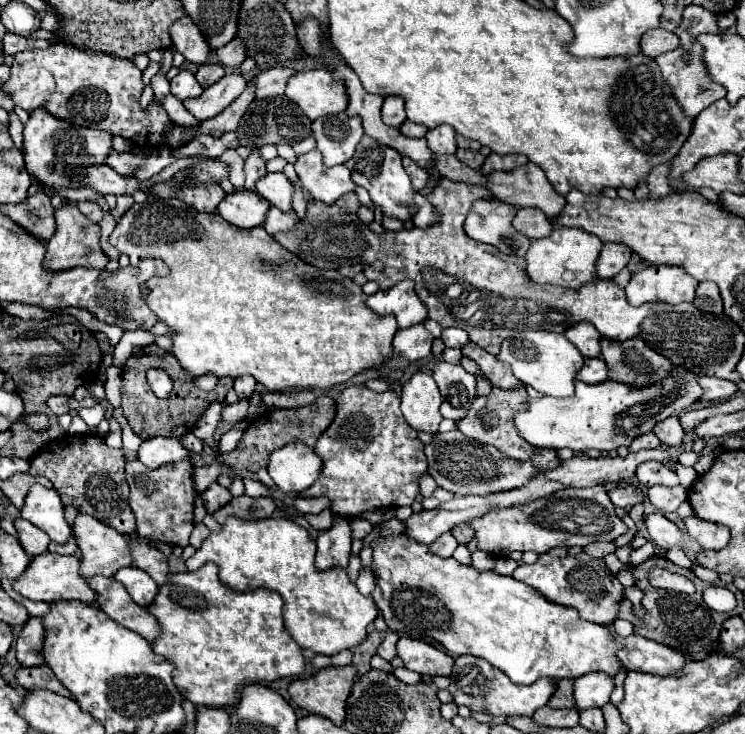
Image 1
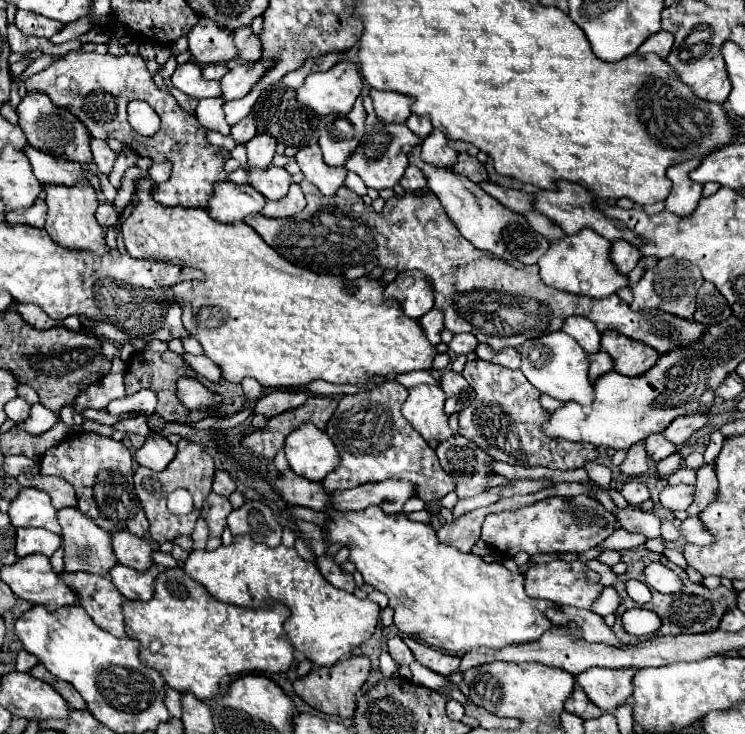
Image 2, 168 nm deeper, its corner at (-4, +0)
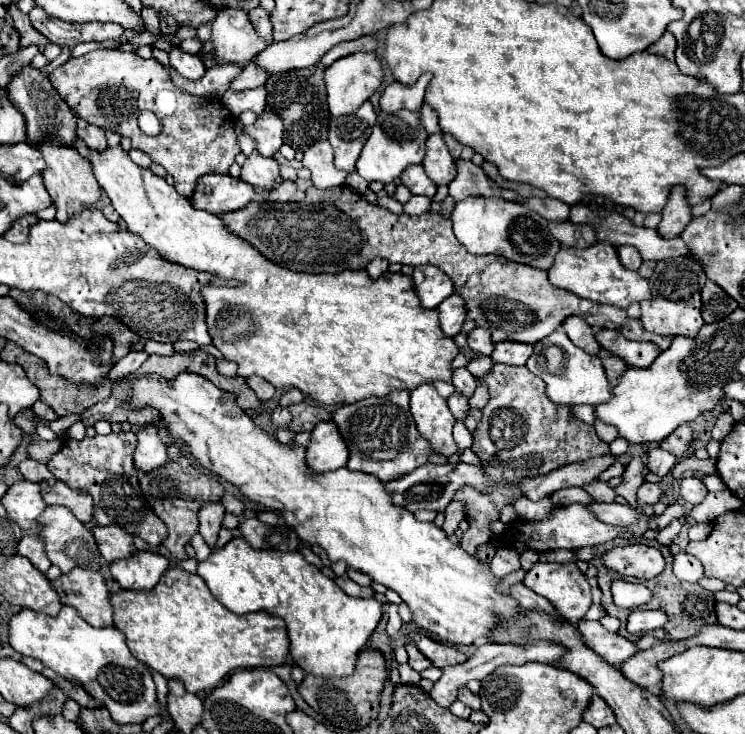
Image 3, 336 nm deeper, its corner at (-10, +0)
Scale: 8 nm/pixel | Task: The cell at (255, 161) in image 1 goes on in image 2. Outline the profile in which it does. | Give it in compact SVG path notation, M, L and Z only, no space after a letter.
M266 133L254 135L248 143L248 165L250 167L268 167L272 163L272 157L276 153L276 139Z

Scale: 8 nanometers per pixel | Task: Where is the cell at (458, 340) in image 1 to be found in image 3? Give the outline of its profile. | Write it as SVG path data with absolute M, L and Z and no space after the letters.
M472 329L468 333L468 347L478 353L478 355L490 355L492 353L492 341L490 341L490 333L482 331L482 329Z

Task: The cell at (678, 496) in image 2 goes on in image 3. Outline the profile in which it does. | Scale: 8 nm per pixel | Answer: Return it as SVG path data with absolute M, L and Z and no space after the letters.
M684 479L680 481L680 499L690 505L700 505L704 497L708 495L708 489L702 485L700 479Z

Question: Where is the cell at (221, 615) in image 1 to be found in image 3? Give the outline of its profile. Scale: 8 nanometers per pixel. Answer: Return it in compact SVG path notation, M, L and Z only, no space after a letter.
M170 567L152 591L120 589L112 593L112 605L114 627L126 635L126 645L132 651L132 655L144 665L148 665L152 671L162 673L166 679L180 679L190 693L216 689L222 683L222 679L236 669L282 665L290 653L290 641L282 617L264 611L236 615L212 597L200 575L186 573L178 567Z

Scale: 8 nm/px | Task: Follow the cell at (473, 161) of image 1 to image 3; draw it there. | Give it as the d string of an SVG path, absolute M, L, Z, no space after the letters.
M456 161L458 175L456 179L448 185L450 195L458 201L468 195L480 195L480 197L502 197L506 191L500 189L484 171L482 167L474 165L472 161Z

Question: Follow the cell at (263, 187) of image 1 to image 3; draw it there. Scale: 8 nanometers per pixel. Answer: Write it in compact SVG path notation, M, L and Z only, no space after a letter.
M252 153L242 165L240 179L262 189L274 189L276 179L280 177L280 165L276 159L262 157L260 153Z

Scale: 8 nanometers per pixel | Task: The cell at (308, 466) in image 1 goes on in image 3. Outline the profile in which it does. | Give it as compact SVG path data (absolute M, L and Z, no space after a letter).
M318 423L312 431L310 443L306 445L306 465L314 473L326 473L348 463L348 449L344 439L340 439L338 427L328 423Z

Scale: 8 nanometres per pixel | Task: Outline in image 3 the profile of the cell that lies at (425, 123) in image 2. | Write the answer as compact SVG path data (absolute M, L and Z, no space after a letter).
M422 105L422 109L420 109L420 121L422 121L422 125L424 125L424 129L426 129L426 133L428 135L432 135L432 133L440 133L440 127L438 127L438 115L436 115L436 111L430 107L430 105Z

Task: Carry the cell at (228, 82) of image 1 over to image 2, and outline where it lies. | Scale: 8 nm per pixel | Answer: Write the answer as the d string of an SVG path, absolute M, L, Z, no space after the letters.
M242 63L236 65L234 69L230 69L222 79L222 91L224 91L224 99L240 99L242 95L248 95L250 89L254 89L254 83L258 83L258 79L262 77L262 71L266 71L266 67L270 67L270 63Z

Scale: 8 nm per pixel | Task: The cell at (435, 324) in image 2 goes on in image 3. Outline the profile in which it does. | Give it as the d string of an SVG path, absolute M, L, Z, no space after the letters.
M450 295L448 299L444 299L438 307L438 319L440 319L440 329L446 337L454 337L460 333L464 317L466 317L466 309L464 309L464 299L460 299L458 295Z

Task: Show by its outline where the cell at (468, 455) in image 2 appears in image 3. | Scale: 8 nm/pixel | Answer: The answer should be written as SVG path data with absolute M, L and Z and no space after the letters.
M452 501L448 507L446 507L446 521L442 525L442 529L452 535L456 529L458 529L458 523L464 519L464 503L462 501Z

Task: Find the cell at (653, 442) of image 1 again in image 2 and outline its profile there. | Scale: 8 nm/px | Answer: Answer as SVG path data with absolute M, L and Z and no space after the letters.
M638 443L626 451L626 459L620 465L620 473L628 477L640 477L648 471L648 455L644 443Z

